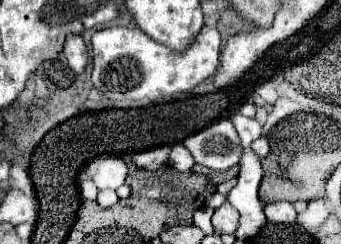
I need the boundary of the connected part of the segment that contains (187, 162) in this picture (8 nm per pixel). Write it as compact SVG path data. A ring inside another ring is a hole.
M174 145L172 153L170 153L170 165L178 171L190 171L194 165L194 159L188 153L188 149L184 149L184 145Z

